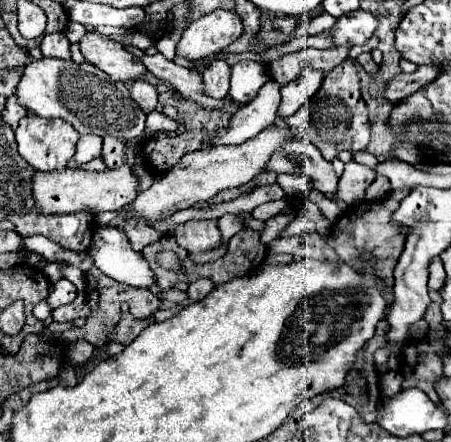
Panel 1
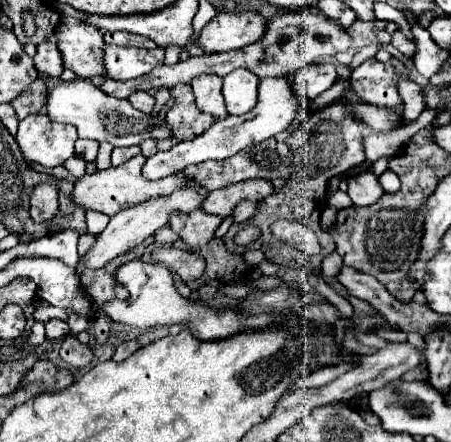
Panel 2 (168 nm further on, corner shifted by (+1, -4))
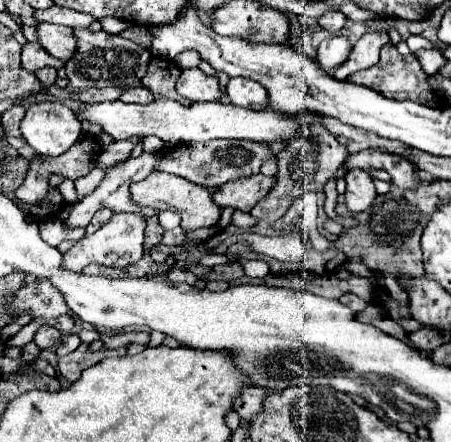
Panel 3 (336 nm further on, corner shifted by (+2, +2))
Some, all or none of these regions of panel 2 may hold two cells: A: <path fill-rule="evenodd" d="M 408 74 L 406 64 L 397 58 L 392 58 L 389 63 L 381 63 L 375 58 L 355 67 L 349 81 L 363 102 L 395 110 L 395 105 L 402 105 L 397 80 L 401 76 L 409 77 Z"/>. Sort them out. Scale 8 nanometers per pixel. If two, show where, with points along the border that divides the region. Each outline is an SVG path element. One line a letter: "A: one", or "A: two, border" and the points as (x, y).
A: one

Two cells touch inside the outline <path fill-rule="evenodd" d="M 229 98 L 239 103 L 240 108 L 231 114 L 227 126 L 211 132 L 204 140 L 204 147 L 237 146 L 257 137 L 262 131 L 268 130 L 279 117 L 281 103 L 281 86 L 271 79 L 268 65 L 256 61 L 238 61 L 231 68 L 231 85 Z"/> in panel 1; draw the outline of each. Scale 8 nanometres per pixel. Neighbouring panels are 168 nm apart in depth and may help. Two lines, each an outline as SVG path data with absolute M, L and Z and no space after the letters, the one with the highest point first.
M238 61L231 68L229 98L240 106L250 103L270 79L268 65L256 61Z
M268 79L253 101L240 106L231 114L227 126L211 132L204 140L204 147L237 146L268 130L279 117L281 86Z

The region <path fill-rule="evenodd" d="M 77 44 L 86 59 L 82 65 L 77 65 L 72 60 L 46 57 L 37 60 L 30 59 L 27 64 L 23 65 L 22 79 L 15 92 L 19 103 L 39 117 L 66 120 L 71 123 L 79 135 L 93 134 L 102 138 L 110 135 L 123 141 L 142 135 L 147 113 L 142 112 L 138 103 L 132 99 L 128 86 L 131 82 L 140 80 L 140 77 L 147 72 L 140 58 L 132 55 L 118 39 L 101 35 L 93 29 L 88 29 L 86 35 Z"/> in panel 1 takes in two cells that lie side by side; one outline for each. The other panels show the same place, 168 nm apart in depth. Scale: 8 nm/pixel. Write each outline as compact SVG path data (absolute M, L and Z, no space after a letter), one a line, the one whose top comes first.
M88 29L77 44L86 62L106 73L111 80L129 85L140 80L147 72L140 58L132 55L114 37L107 37Z
M56 58L30 59L23 65L24 72L15 96L20 104L42 118L60 118L71 123L79 135L105 135L127 140L144 133L146 114L130 96L129 86L111 80L91 63L77 65L72 60Z

